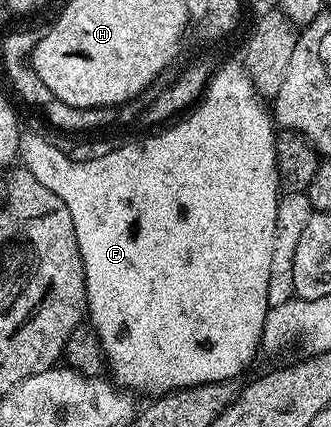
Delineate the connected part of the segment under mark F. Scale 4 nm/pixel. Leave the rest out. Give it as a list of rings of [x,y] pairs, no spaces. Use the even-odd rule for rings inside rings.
[[[234,63],[234,65],[225,65],[222,69],[220,66],[220,68],[214,72],[209,80],[208,88],[205,90],[201,99],[197,101],[195,108],[188,115],[182,116],[176,123],[162,128],[162,133],[157,133],[154,137],[145,137],[142,141],[130,140],[119,150],[112,151],[111,155],[104,156],[103,159],[96,159],[87,163],[73,162],[64,148],[61,150],[59,146],[52,145],[47,138],[40,137],[37,133],[29,133],[29,131],[22,132],[21,152],[19,154],[20,164],[27,171],[31,171],[31,175],[35,175],[35,179],[39,179],[39,183],[43,183],[43,187],[47,187],[47,191],[55,191],[55,195],[59,195],[59,199],[63,199],[63,203],[67,203],[67,211],[71,211],[71,223],[75,223],[75,235],[79,239],[79,255],[83,259],[83,271],[85,272],[85,286],[87,287],[87,321],[88,324],[92,325],[93,330],[97,332],[97,338],[101,341],[101,346],[105,352],[108,372],[110,374],[113,372],[113,374],[111,374],[112,380],[120,385],[122,389],[128,389],[137,395],[140,395],[140,393],[164,395],[166,393],[174,393],[177,389],[190,389],[196,385],[214,385],[216,381],[231,381],[240,378],[240,373],[252,363],[253,356],[255,356],[256,353],[259,353],[259,350],[261,349],[263,323],[267,319],[267,315],[271,308],[269,300],[267,299],[267,279],[271,275],[271,247],[275,243],[277,199],[279,190],[282,188],[281,176],[277,174],[277,133],[275,132],[275,122],[271,116],[270,110],[266,108],[266,106],[264,109],[261,105],[264,105],[263,99],[257,94],[257,89],[251,83],[249,76],[245,74],[244,68],[242,68],[240,64]]]

